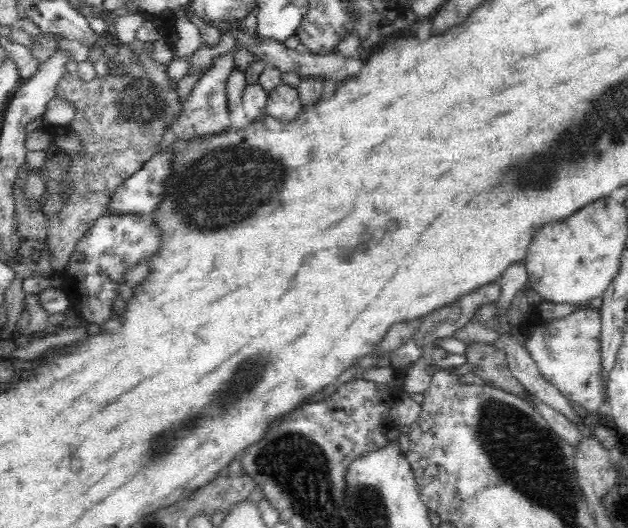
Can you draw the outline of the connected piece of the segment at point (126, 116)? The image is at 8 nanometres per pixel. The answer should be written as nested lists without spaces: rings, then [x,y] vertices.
[[[119,45],[115,57],[124,77],[113,77],[108,72],[105,78],[95,77],[90,83],[83,83],[78,73],[69,73],[69,84],[61,84],[61,94],[56,94],[59,101],[65,98],[77,107],[69,128],[85,142],[85,156],[73,156],[73,164],[68,166],[73,192],[69,192],[69,200],[58,214],[47,220],[51,230],[47,234],[50,265],[61,277],[69,268],[77,244],[90,227],[107,214],[114,190],[161,150],[163,130],[181,114],[179,96],[175,84],[169,82],[165,65],[155,64],[149,54],[131,60],[133,56],[127,45]]]

